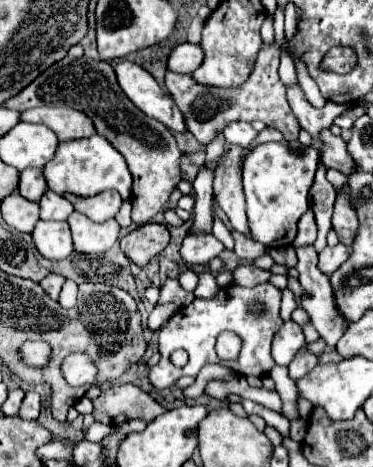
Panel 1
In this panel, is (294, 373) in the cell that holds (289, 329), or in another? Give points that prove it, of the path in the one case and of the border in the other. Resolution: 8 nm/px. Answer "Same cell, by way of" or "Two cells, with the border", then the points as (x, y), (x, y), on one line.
Two cells, with the border (288, 366), (291, 364), (291, 361), (294, 359), (294, 356), (299, 352), (299, 349), (303, 347), (304, 344), (307, 343)

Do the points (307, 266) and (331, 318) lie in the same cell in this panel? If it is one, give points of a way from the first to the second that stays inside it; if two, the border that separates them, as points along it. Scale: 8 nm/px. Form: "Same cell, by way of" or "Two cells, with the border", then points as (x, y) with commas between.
Same cell, by way of (308, 281), (319, 299)

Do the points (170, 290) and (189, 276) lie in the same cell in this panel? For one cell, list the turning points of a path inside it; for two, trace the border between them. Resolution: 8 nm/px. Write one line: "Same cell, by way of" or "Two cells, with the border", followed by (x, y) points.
Two cells, with the border (178, 279), (179, 283), (181, 284), (181, 287), (183, 287), (185, 291), (193, 292)

